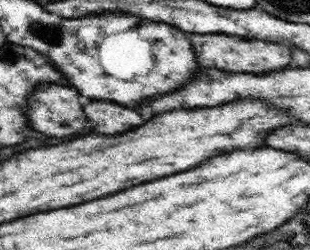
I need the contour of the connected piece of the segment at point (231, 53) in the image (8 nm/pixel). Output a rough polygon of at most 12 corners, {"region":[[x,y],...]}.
{"region":[[191,35],[197,61],[229,73],[289,67],[287,45]]}

